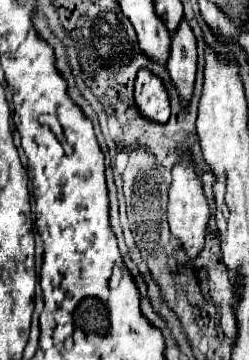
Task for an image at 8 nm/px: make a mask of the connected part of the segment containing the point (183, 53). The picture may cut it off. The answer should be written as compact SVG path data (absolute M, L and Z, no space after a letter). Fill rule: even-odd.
M185 19L171 37L171 57L167 61L167 71L179 93L181 105L187 105L191 101L197 75L197 45L195 35Z

